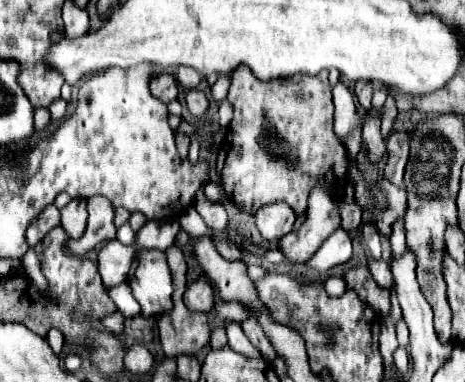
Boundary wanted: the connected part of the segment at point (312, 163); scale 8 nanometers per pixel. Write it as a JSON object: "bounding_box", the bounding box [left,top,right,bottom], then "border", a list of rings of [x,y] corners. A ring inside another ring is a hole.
{"bounding_box":[217,70,347,214],"border":[[[235,70],[227,98],[235,106],[233,120],[227,128],[225,142],[217,154],[217,172],[225,196],[241,204],[247,214],[255,214],[261,206],[273,202],[287,202],[295,214],[307,212],[309,192],[319,180],[327,176],[335,160],[339,160],[341,176],[347,172],[347,152],[343,142],[335,136],[333,130],[333,102],[329,82],[325,84],[323,74],[307,76],[296,84],[280,84],[280,80],[263,82],[255,78],[249,70]],[[265,124],[271,126],[279,138],[283,138],[289,148],[295,152],[291,162],[275,160],[263,152]]]}

